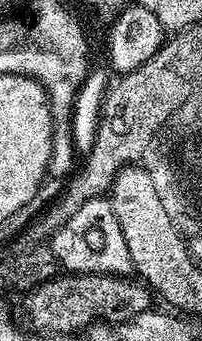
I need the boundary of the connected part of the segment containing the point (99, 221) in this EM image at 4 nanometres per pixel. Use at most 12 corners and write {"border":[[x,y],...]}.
{"border":[[108,198],[56,228],[53,256],[79,275],[134,274]]}

